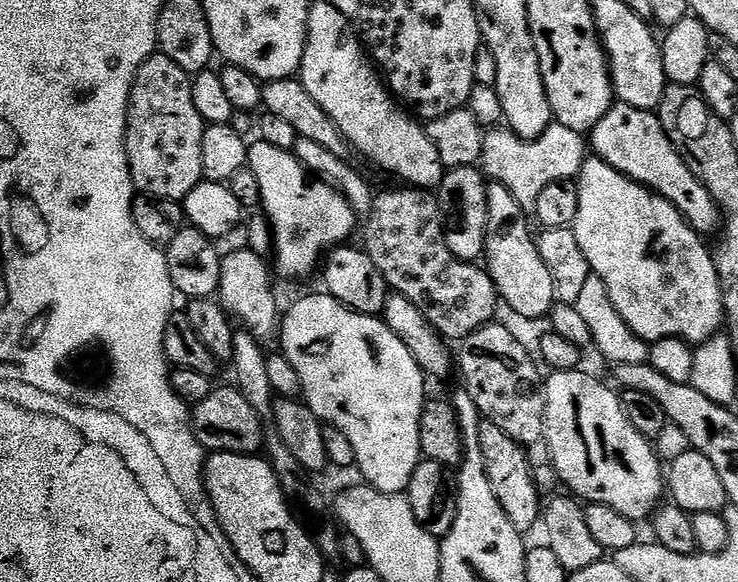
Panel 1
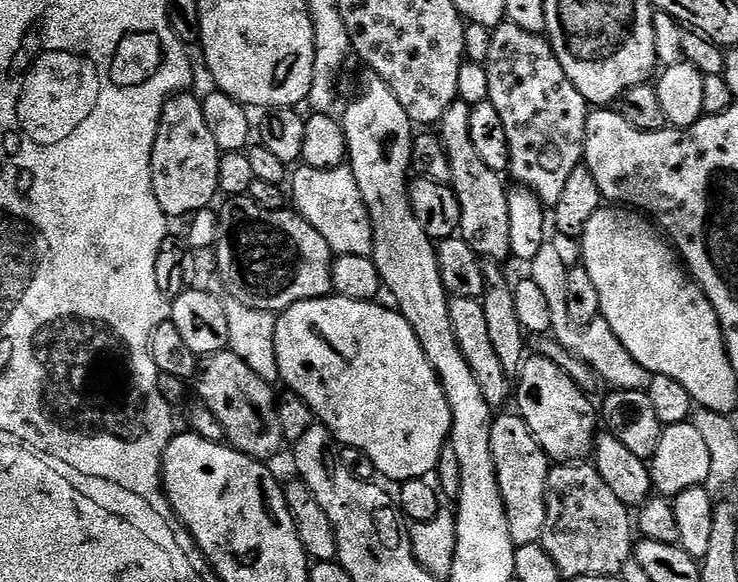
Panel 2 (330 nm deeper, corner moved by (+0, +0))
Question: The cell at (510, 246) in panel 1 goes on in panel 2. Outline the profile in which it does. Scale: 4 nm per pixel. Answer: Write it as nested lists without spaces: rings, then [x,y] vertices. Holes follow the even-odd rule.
[[[456,99],[442,114],[438,125],[440,141],[448,151],[450,158],[450,174],[452,182],[450,187],[456,192],[460,203],[460,231],[463,240],[476,251],[477,257],[488,262],[504,262],[512,256],[512,243],[510,242],[510,218],[512,206],[510,192],[502,181],[501,173],[490,170],[486,163],[478,156],[474,143],[470,138],[470,114],[472,106]]]

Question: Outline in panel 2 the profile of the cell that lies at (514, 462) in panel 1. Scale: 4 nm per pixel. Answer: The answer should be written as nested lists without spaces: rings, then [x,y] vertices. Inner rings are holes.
[[[519,414],[497,415],[493,419],[490,454],[494,454],[494,470],[498,474],[498,490],[506,506],[510,538],[517,548],[539,544],[546,526],[546,478],[550,467],[547,454]]]

